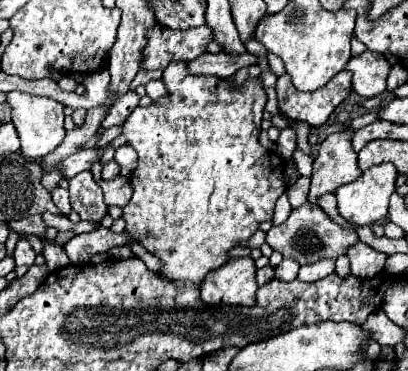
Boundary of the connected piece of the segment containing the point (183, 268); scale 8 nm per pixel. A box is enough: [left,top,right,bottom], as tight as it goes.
[123,61,287,285]

